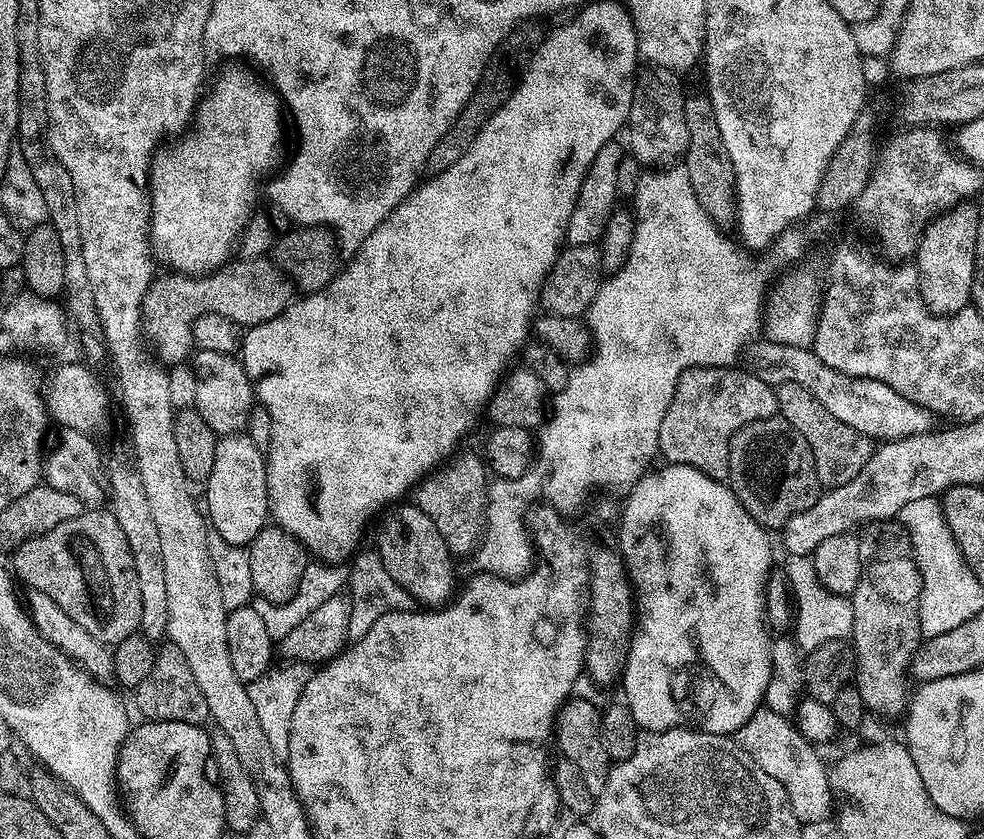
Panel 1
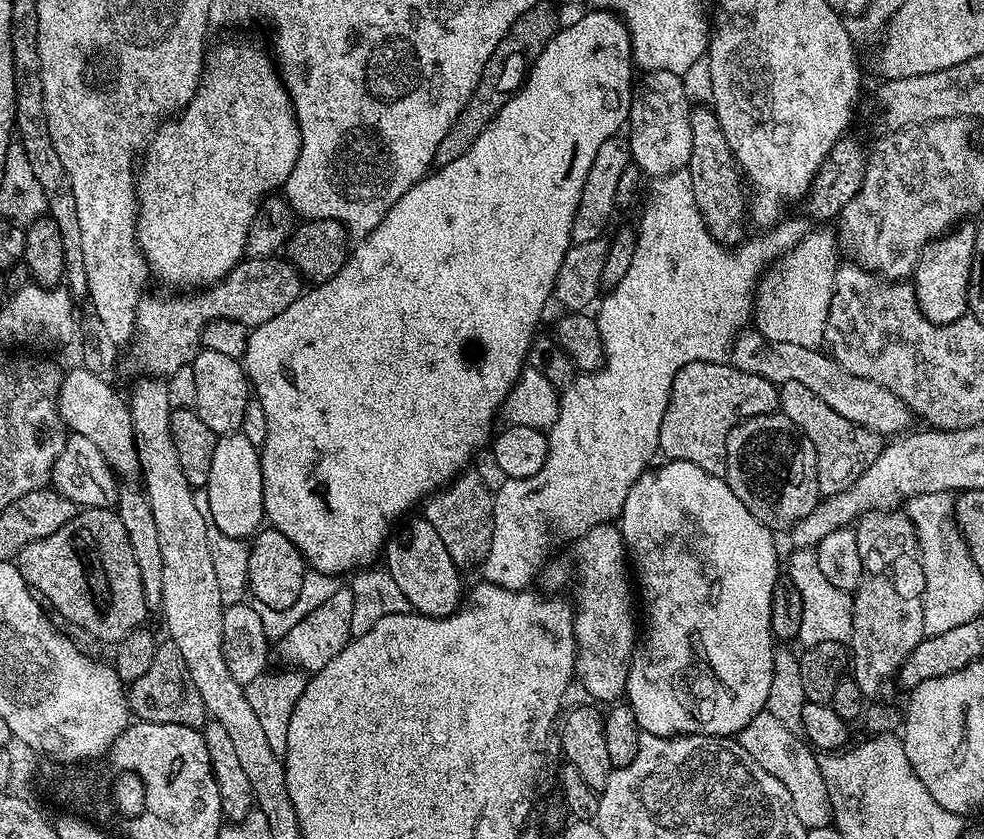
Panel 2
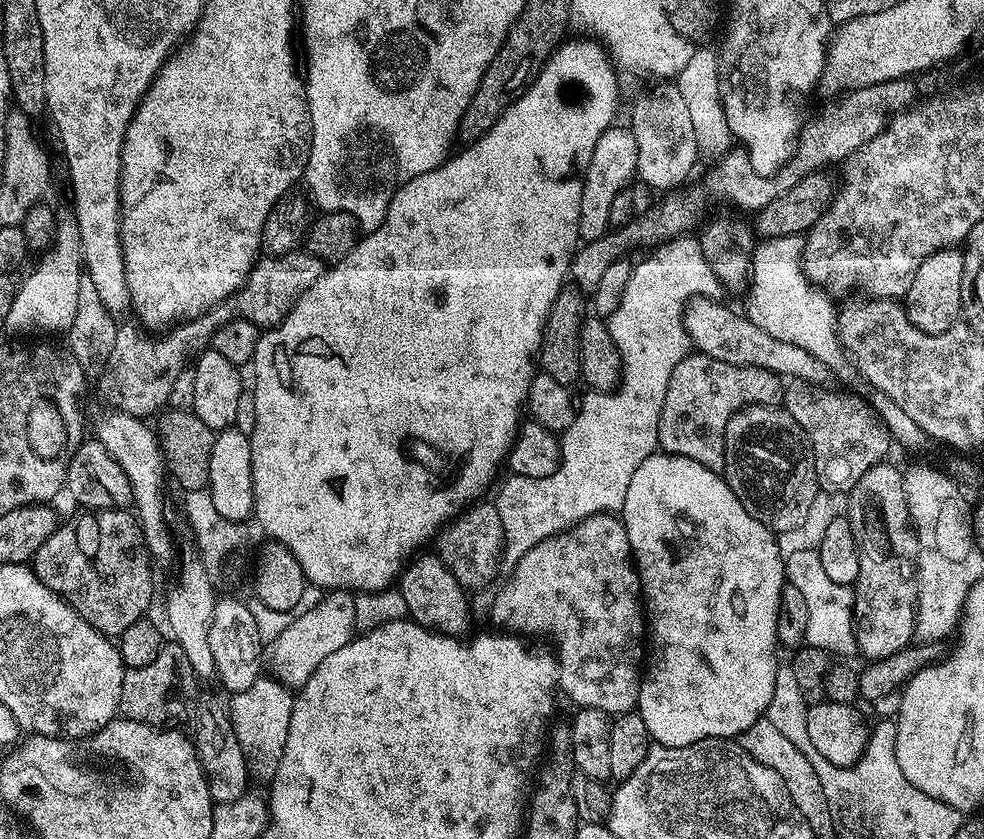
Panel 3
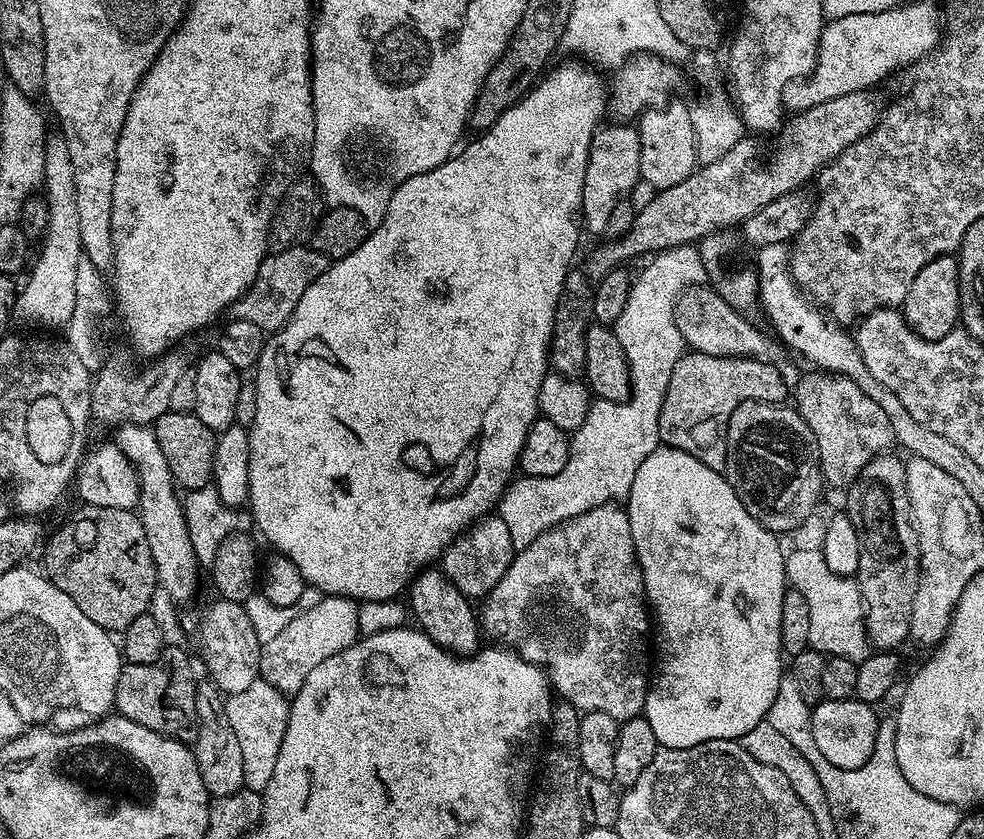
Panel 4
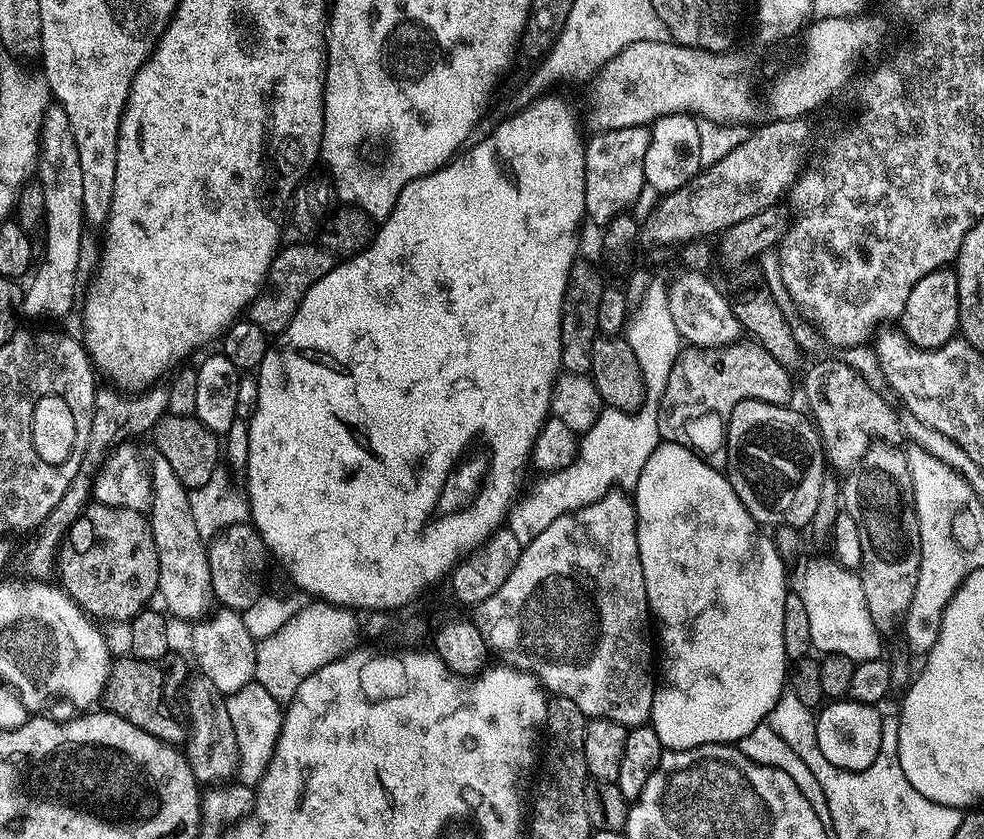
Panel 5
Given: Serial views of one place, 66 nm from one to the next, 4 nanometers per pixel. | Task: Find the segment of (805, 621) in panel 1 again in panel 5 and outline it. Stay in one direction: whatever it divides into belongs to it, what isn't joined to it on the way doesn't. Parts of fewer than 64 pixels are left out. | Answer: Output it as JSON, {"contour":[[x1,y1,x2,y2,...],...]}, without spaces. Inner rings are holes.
{"contour":[[830,558,812,560,800,576,798,591,810,617,810,642,817,653,842,654,853,662,881,659,882,632,870,618,866,594,862,594,860,577,853,569,843,568]]}

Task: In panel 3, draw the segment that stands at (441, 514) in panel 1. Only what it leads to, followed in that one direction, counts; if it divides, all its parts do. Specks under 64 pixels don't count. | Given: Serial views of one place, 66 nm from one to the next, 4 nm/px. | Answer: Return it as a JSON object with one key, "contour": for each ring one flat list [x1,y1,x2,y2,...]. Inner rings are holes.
{"contour":[[469,503,463,511,452,516,438,533,438,554,450,570,450,574,458,578,465,590,473,590,472,588,480,588,483,584,490,583,496,576,496,567,501,567,502,564,502,518,498,518,495,503,480,503]]}

